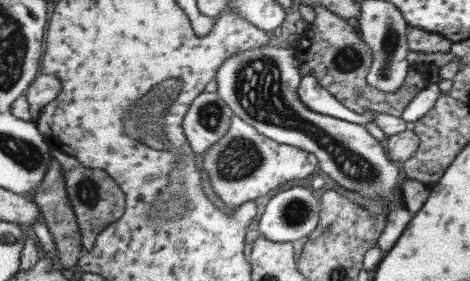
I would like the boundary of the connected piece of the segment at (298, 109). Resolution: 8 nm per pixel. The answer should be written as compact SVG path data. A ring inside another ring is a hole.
M285 44L254 47L232 55L223 64L223 67L218 71L218 77L216 77L217 93L223 101L227 102L234 114L255 126L259 133L263 133L263 135L283 144L299 146L301 149L314 153L318 157L320 170L345 189L355 191L364 197L380 197L380 199L383 199L383 203L387 205L386 225L376 243L384 255L398 242L398 238L402 236L411 220L411 212L403 209L403 205L401 205L399 169L387 159L381 143L371 137L367 126L319 114L307 108L298 92L301 78L297 48L288 47Z

